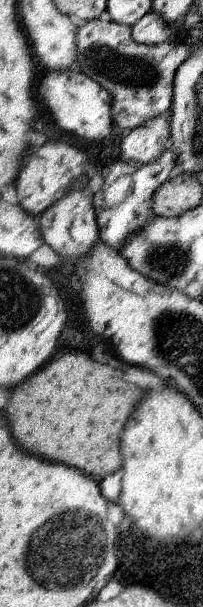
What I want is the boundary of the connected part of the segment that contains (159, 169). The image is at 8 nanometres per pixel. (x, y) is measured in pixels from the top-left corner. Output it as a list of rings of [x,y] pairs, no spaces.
[[[169,148],[157,161],[147,165],[123,163],[119,157],[98,172],[104,179],[104,185],[93,197],[95,215],[98,219],[99,238],[108,248],[120,252],[128,241],[151,223],[156,215],[152,210],[155,194],[172,176],[175,167],[175,156]]]

